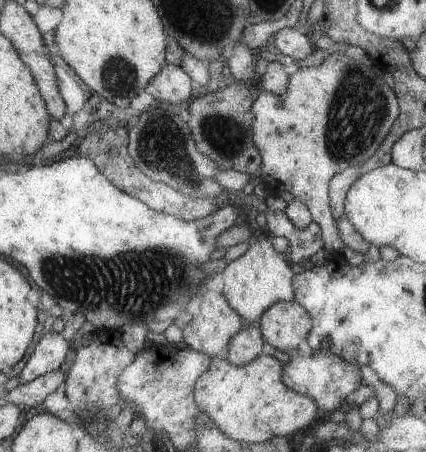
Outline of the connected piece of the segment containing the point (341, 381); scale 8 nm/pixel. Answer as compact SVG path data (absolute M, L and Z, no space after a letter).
M325 350L318 353L313 352L307 358L294 352L283 366L284 383L296 393L309 395L316 400L323 415L332 413L345 400L345 396L351 394L361 382L360 367L353 366L344 358Z

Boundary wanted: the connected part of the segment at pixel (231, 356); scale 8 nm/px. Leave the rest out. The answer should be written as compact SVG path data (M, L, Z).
M250 323L247 328L240 328L240 331L232 336L226 360L237 366L249 364L261 354L263 343L258 324Z

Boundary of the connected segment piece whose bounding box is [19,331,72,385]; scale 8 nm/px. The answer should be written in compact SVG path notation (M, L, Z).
M46 332L38 342L33 356L20 372L19 385L30 383L44 374L60 369L71 350L71 340L65 340L61 333Z

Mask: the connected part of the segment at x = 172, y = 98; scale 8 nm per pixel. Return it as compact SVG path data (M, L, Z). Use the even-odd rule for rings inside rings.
M165 65L143 90L152 96L153 103L183 104L191 96L191 81L180 66Z

